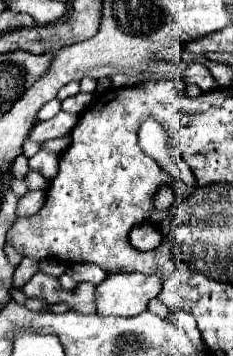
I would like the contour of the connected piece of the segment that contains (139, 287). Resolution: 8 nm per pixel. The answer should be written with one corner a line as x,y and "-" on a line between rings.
110,273
96,287
98,315
134,317
146,311
148,301
158,297
162,279
144,273

